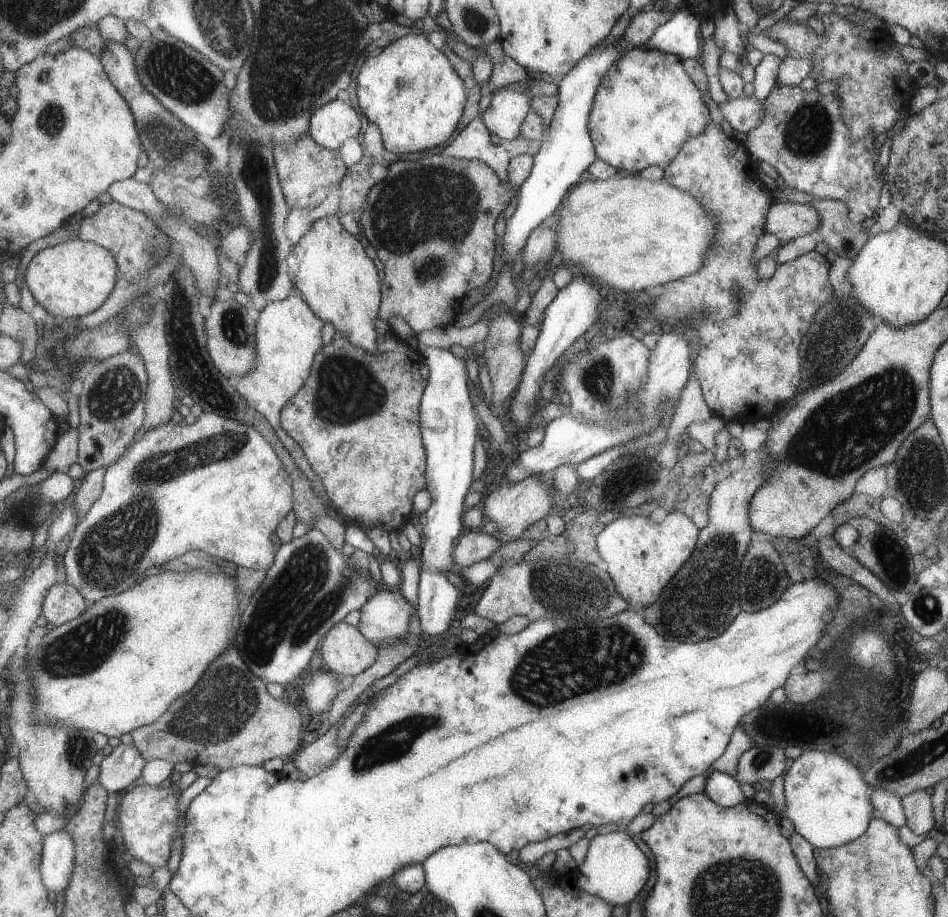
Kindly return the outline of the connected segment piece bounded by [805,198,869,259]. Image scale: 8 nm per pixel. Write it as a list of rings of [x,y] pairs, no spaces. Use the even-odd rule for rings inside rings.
[[[817,198],[805,204],[818,212],[820,222],[814,231],[817,240],[825,242],[835,256],[857,257],[869,237],[865,228],[849,220],[848,206],[843,201]]]

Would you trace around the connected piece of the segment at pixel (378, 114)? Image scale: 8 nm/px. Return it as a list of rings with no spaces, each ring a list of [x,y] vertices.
[[[413,35],[394,40],[379,54],[363,63],[357,76],[356,96],[365,118],[379,129],[384,149],[393,154],[421,152],[445,142],[455,130],[465,102],[463,82],[451,63],[423,36]]]

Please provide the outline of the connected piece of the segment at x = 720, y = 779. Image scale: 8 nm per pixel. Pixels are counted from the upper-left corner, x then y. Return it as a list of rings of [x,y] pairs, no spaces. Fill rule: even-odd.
[[[713,771],[704,784],[704,793],[720,807],[735,806],[747,799],[743,796],[740,784],[728,774]]]

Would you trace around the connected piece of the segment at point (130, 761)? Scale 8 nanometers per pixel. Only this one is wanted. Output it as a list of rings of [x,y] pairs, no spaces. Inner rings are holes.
[[[129,739],[121,742],[104,757],[98,781],[111,793],[122,795],[138,781],[146,760]]]

